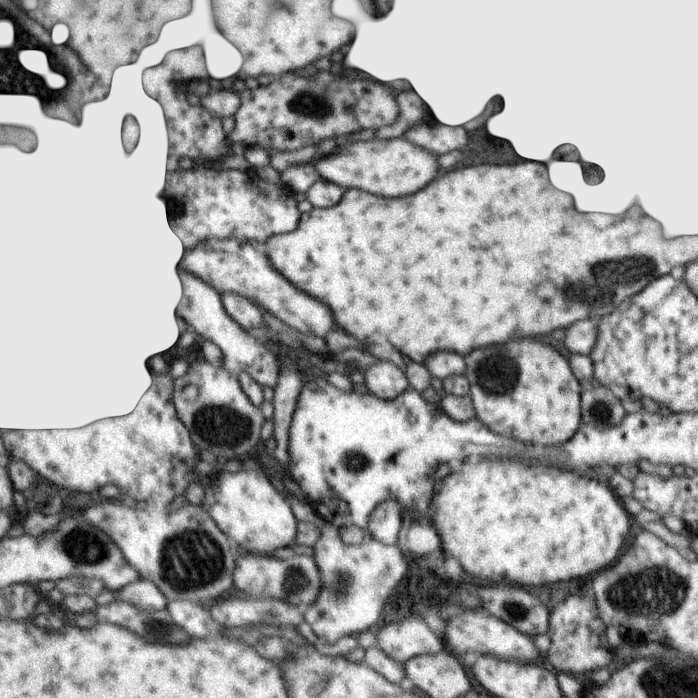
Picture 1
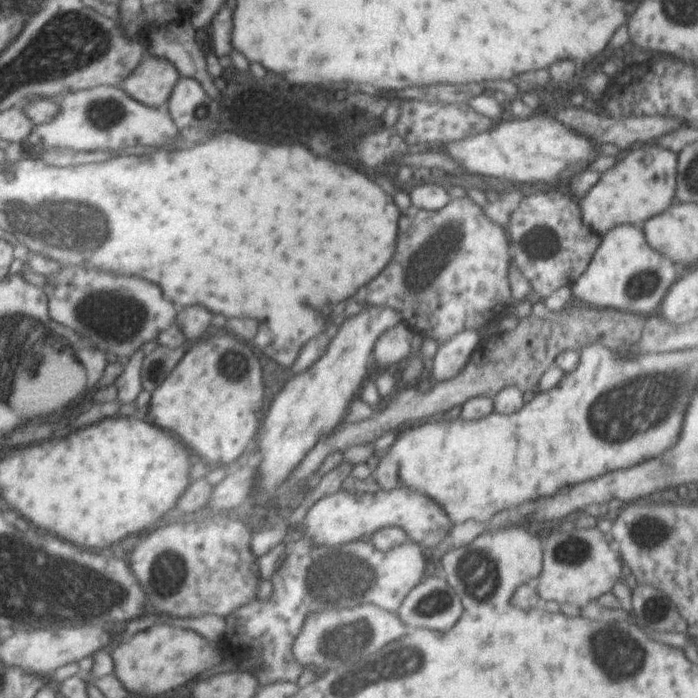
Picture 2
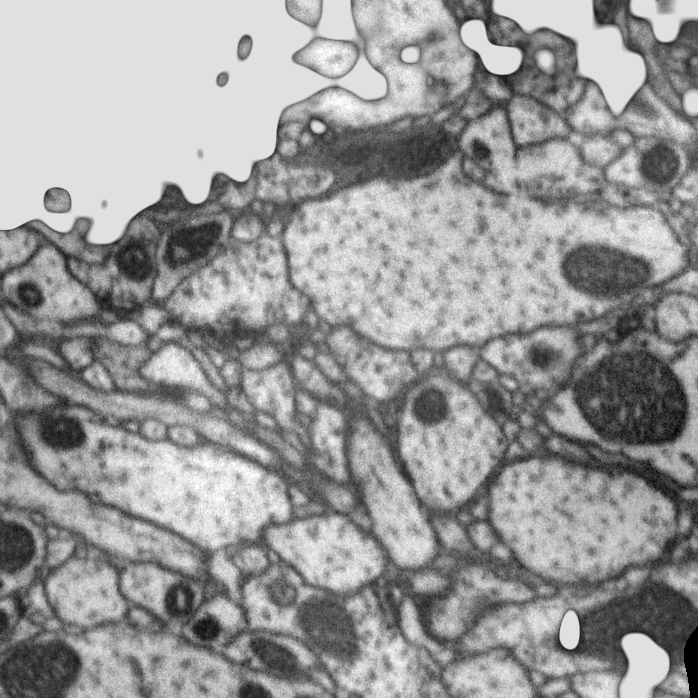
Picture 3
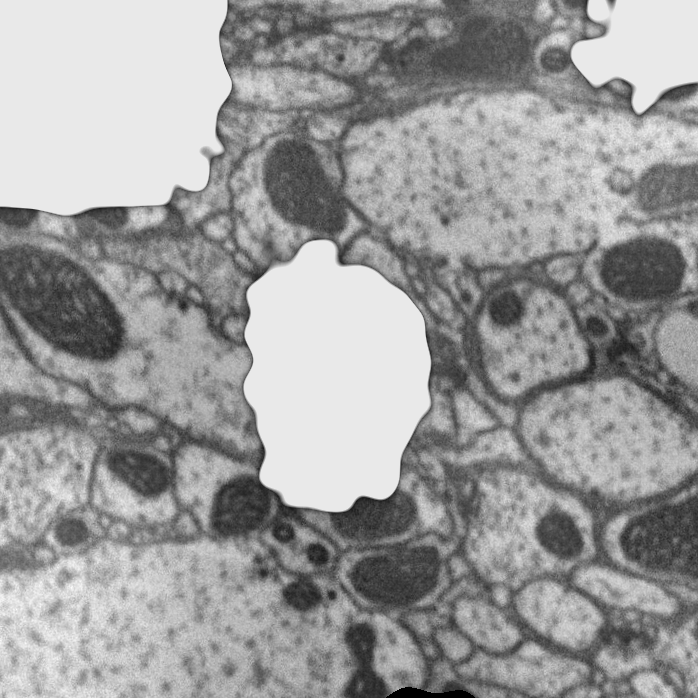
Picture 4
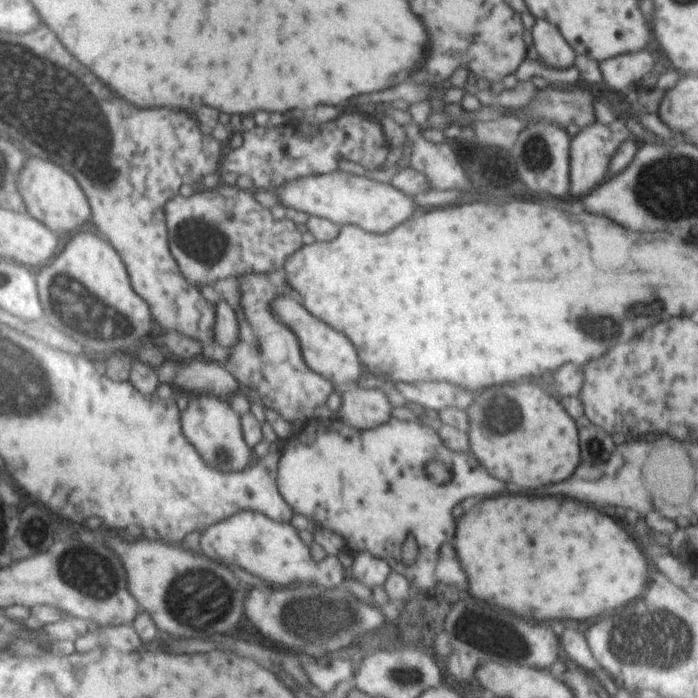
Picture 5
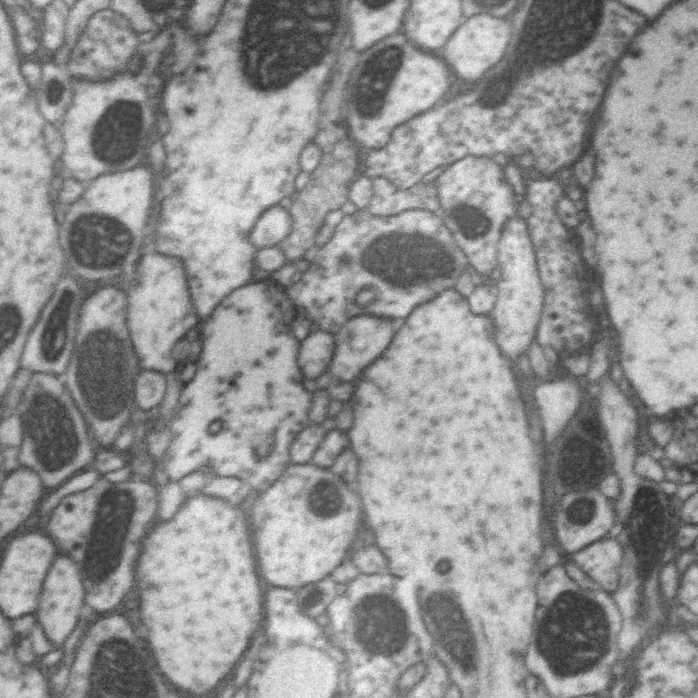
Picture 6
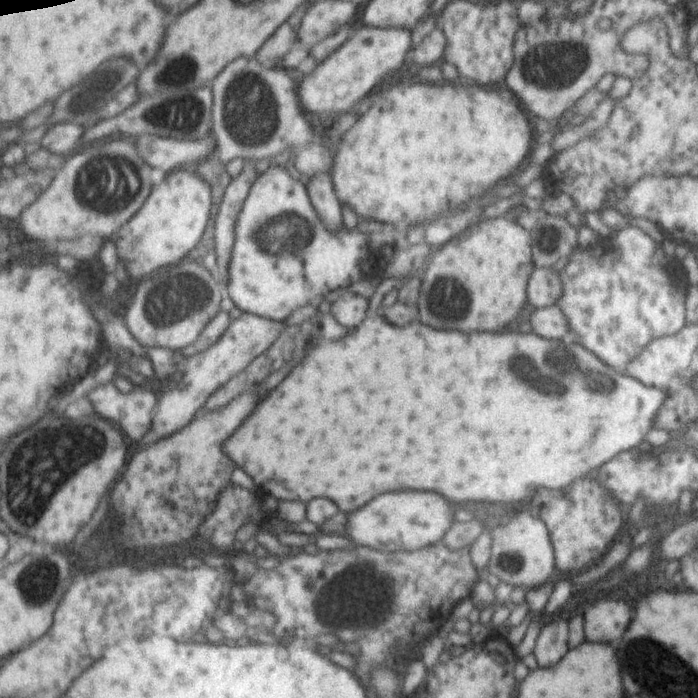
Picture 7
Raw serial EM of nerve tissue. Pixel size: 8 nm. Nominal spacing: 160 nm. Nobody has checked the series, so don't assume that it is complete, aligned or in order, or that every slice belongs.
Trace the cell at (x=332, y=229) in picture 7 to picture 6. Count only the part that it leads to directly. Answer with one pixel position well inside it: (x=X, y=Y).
(x=149, y=387)

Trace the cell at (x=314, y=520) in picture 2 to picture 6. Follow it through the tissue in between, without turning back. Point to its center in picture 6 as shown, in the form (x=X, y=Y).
(x=159, y=313)

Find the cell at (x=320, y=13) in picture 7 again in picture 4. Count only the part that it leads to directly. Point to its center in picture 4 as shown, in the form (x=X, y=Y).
(x=486, y=625)

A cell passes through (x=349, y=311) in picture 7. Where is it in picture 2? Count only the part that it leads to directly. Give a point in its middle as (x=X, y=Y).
(x=395, y=343)

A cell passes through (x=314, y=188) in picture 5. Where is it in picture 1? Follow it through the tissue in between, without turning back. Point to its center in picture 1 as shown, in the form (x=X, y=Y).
(x=392, y=168)

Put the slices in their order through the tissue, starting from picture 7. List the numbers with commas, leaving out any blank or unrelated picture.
7, 1, 5, 6, 4, 2, 3

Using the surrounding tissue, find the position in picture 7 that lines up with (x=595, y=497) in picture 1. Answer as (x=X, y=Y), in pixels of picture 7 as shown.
(x=529, y=167)

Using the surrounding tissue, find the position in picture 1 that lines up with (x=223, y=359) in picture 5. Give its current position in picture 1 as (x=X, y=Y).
(x=224, y=324)

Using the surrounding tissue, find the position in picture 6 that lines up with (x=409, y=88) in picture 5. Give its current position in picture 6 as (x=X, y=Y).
(x=634, y=366)

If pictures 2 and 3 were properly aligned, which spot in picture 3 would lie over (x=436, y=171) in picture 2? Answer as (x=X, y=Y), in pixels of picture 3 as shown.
(x=233, y=200)

